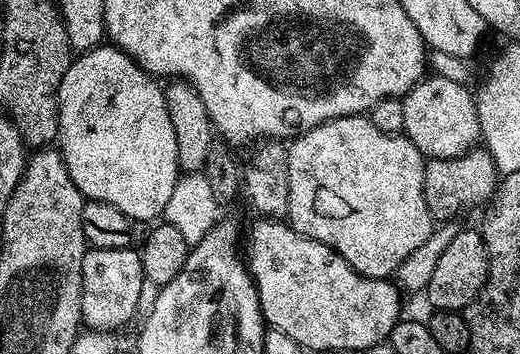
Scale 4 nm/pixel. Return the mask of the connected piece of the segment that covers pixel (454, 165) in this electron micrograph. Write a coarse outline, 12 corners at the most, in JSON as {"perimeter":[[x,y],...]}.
{"perimeter":[[485,147],[427,160],[424,201],[435,222],[485,206],[500,172]]}

